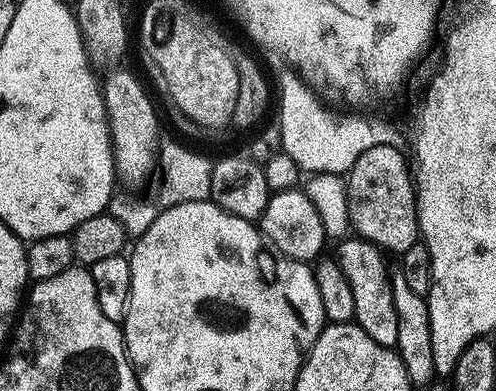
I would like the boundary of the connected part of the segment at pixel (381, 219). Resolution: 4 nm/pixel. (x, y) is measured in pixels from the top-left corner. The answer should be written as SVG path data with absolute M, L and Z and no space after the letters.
M397 146L367 148L367 152L355 160L345 178L349 225L356 237L364 238L393 256L407 252L407 248L419 240L415 178L410 163L409 166L405 163L399 151Z

